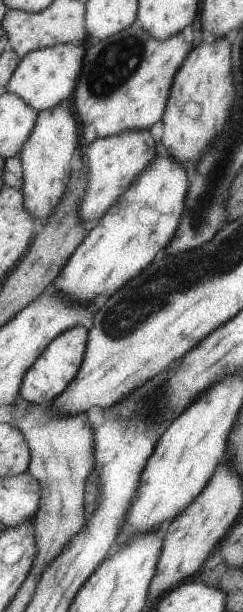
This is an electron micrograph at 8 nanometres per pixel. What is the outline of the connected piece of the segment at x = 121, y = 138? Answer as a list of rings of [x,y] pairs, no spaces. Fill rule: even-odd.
[[[129,130],[117,136],[96,138],[82,157],[84,169],[87,170],[87,192],[79,204],[79,216],[83,222],[95,228],[101,218],[123,197],[129,186],[139,178],[139,174],[151,165],[157,156],[157,142],[150,130]]]

